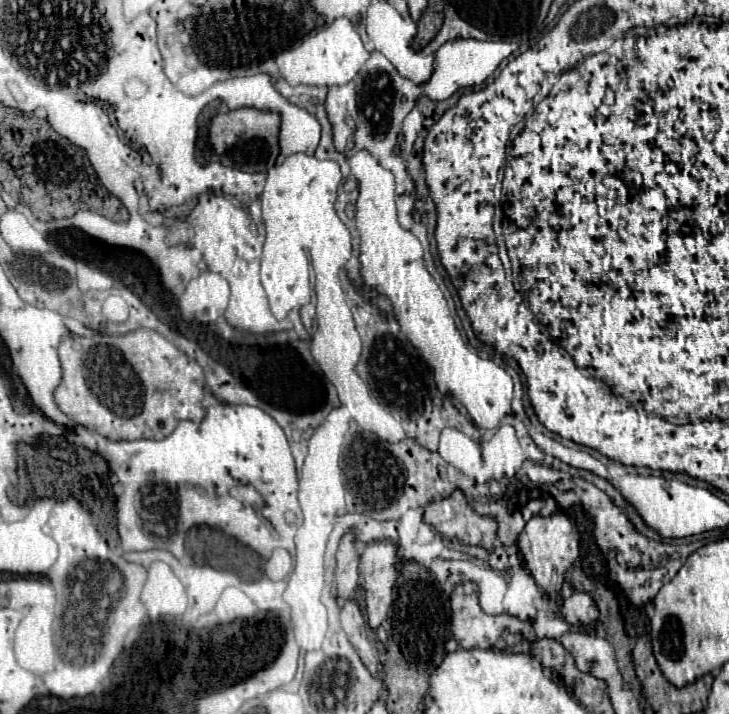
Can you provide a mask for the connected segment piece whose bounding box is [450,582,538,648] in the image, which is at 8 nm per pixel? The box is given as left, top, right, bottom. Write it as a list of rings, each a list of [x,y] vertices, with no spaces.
[[[462,582],[462,584],[458,584],[454,588],[452,596],[450,596],[450,604],[452,604],[452,634],[460,642],[462,648],[492,648],[498,642],[498,638],[502,636],[502,632],[506,628],[510,632],[522,632],[528,640],[538,640],[538,636],[534,632],[534,626],[530,622],[522,622],[522,624],[520,622],[512,622],[512,616],[508,616],[508,614],[488,616],[480,608],[480,602],[478,602],[478,586],[474,582]]]

